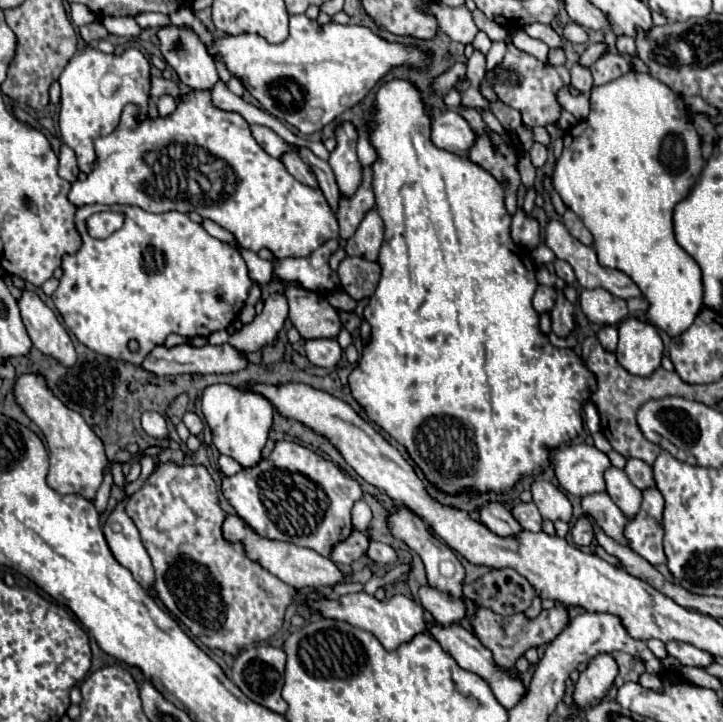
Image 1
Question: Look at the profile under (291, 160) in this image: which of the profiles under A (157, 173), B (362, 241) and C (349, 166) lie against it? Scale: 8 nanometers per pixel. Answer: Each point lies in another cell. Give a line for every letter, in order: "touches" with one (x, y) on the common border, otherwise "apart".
A: touches (295, 177)
B: apart
C: apart

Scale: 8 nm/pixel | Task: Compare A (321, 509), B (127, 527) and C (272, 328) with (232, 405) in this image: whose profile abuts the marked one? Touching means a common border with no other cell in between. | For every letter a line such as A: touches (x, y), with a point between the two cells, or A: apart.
A: touches (252, 465)
B: apart
C: apart

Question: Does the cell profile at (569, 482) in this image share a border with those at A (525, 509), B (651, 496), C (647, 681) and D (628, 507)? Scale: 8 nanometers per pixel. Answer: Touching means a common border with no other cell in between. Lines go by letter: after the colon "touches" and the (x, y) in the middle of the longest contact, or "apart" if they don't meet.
A: apart
B: apart
C: apart
D: touches (604, 479)

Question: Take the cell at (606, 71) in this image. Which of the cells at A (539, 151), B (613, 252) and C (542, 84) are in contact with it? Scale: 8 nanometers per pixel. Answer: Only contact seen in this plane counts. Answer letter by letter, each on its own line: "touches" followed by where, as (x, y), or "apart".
A: apart
B: touches (611, 80)
C: apart

